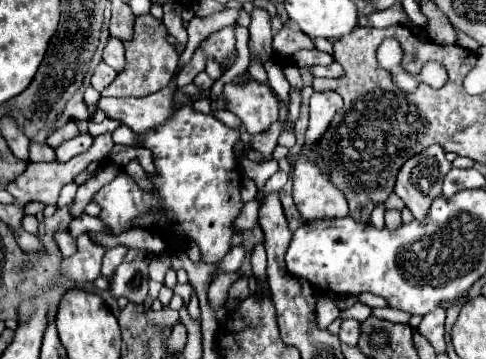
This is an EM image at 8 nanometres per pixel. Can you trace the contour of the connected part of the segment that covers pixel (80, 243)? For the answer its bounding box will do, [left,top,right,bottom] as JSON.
[59,234,105,282]

